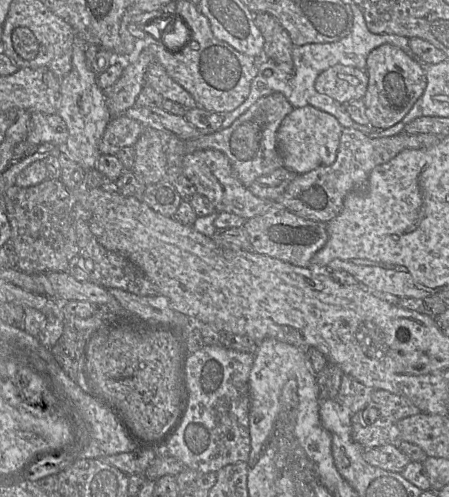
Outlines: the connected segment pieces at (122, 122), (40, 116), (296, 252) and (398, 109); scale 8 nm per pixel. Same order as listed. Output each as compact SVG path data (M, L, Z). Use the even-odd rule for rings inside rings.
M125 115L112 118L99 144L100 153L116 155L123 147L134 147L145 128L142 123Z
M39 112L30 114L26 141L33 145L51 143L64 147L68 137L67 126L56 114L47 115Z
M275 201L262 214L245 220L252 251L266 254L295 266L308 267L311 258L328 240L326 223L300 217Z
M383 44L373 49L367 57L366 73L368 88L362 99L369 124L382 131L400 122L411 110L426 88L426 73L423 65L411 59L400 48Z

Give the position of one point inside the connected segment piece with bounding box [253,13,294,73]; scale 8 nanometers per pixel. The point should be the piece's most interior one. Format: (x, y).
(278, 46)

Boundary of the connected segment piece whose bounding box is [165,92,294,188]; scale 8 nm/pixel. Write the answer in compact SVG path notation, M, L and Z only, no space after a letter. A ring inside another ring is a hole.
M274 92L259 98L227 128L196 139L181 139L175 135L165 134L166 178L176 177L183 173L182 163L185 155L197 150L217 149L228 157L238 179L248 188L259 176L283 167L283 160L277 147L276 133L283 119L293 109L294 107L282 93Z

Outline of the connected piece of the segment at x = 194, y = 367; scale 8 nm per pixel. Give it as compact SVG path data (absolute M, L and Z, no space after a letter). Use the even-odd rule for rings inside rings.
M220 344L205 345L189 355L184 364L186 389L185 414L183 421L167 444L163 454L180 460L185 467L200 474L217 472L224 466L236 462L247 462L251 450L249 431L249 374L254 354L228 349Z

